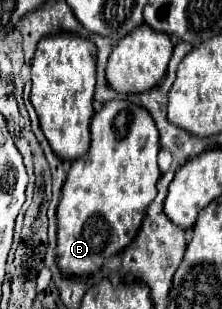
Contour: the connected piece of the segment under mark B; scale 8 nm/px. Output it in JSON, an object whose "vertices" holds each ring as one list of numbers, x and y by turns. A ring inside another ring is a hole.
{"vertices":[[111,100,107,102,91,120,91,146,89,146,89,152,85,158,79,158,73,162,69,174,67,174,67,180,63,184,63,194,61,194,61,202,57,206,57,264,61,268,63,274,67,276,87,276,91,272,97,272,101,270,103,262,115,254,119,254,123,248,127,248,135,234,139,232,139,226,141,226,141,220,145,216,145,208,153,202,155,194,157,194,157,180,161,176,159,172,159,166,157,166,157,152,159,152,159,132,157,132,157,126,151,118,151,114,143,108,143,106,137,106,133,102,125,102,125,100]]}

